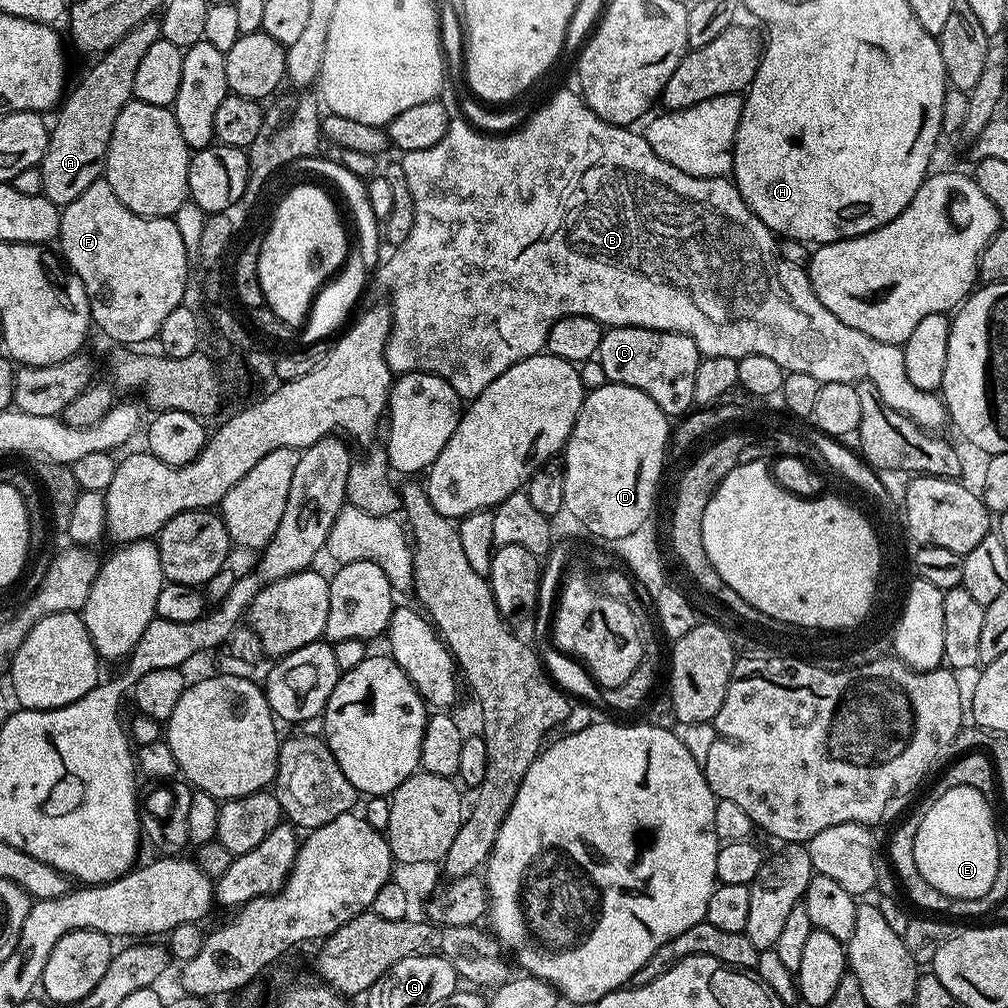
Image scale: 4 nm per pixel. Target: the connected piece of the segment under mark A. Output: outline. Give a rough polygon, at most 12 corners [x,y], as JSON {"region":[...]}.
{"region":[[134,26],[63,97],[38,165],[61,206],[103,177],[134,74],[161,38]]}

